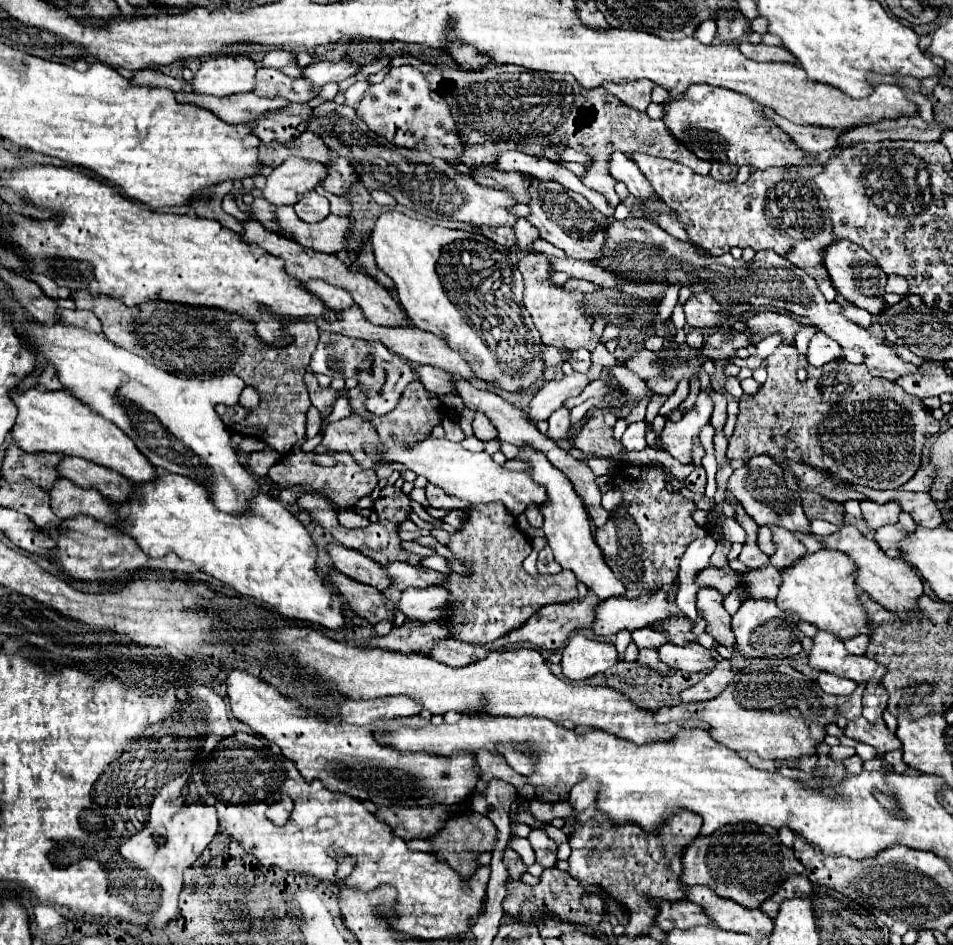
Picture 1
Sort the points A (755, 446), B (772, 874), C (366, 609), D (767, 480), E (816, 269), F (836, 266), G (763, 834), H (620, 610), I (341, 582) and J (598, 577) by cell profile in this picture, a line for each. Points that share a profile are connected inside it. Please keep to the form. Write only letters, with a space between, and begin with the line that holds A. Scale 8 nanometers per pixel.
A
B G
C I
D
E
F
H
J

